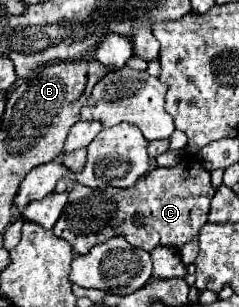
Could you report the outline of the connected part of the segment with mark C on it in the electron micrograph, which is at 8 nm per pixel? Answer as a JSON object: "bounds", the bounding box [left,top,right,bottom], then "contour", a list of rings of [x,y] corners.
{"bounds":[53,155,215,255],"contour":[[[183,155],[175,167],[157,167],[141,177],[131,189],[91,189],[75,185],[53,233],[73,245],[73,251],[79,255],[87,255],[95,245],[115,235],[125,237],[133,247],[145,251],[151,251],[159,243],[181,249],[187,241],[199,235],[199,229],[207,223],[209,201],[213,195],[215,189],[209,171],[197,157]]]}

